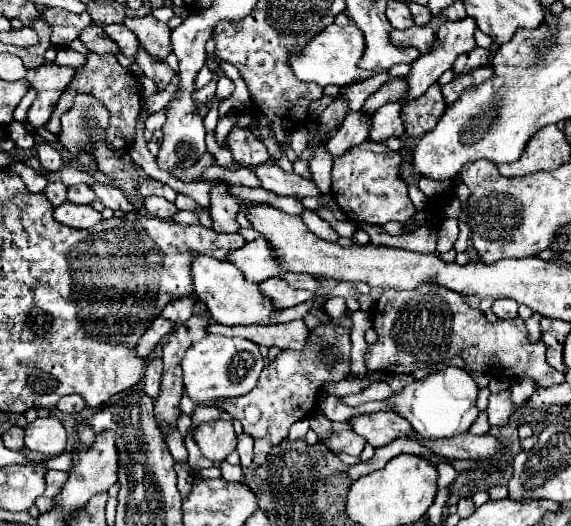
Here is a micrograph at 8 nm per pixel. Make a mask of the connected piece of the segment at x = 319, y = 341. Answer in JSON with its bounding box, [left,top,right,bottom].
[221,324,351,464]

